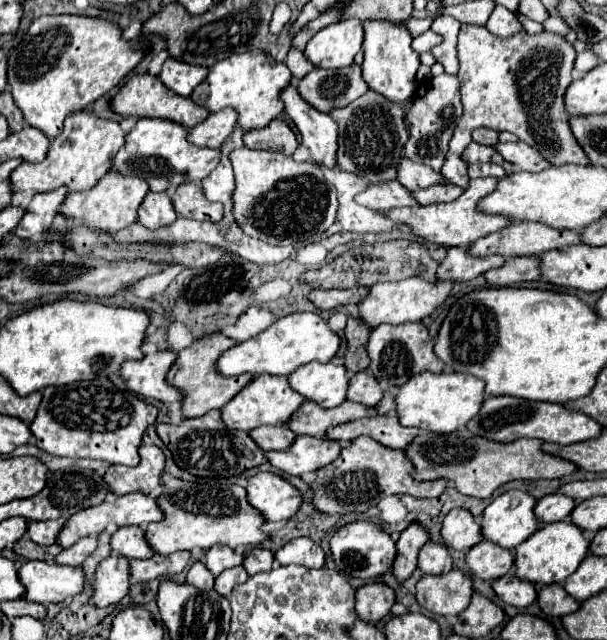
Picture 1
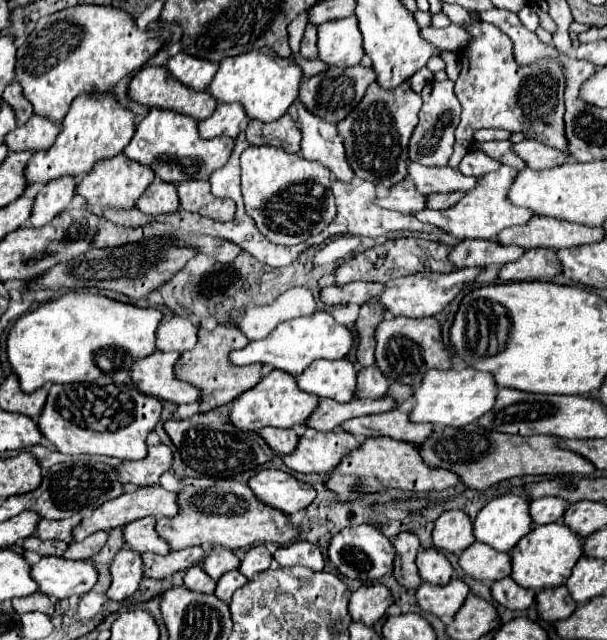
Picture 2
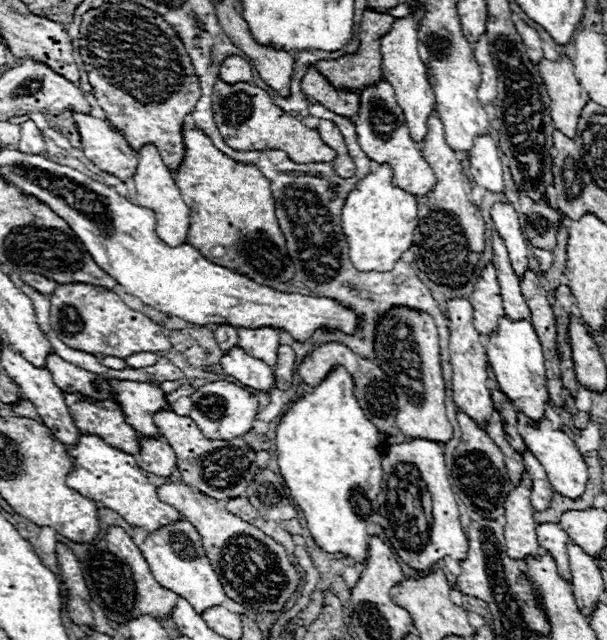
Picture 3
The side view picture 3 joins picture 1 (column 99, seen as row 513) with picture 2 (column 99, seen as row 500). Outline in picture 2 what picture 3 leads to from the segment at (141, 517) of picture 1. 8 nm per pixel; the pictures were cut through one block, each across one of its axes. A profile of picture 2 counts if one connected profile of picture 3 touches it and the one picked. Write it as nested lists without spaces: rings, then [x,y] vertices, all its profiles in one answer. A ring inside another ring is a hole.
[[[146,486],[146,488],[138,488],[132,494],[122,494],[114,500],[108,500],[102,506],[98,506],[90,518],[82,518],[82,522],[72,530],[72,536],[76,542],[80,542],[98,530],[110,530],[116,526],[124,526],[128,522],[134,522],[134,520],[140,520],[146,516],[154,516],[154,518],[168,516],[168,518],[172,518],[172,516],[176,516],[176,510],[178,510],[178,506],[176,506],[176,494],[174,492],[166,492],[162,486],[152,486],[152,488]]]

